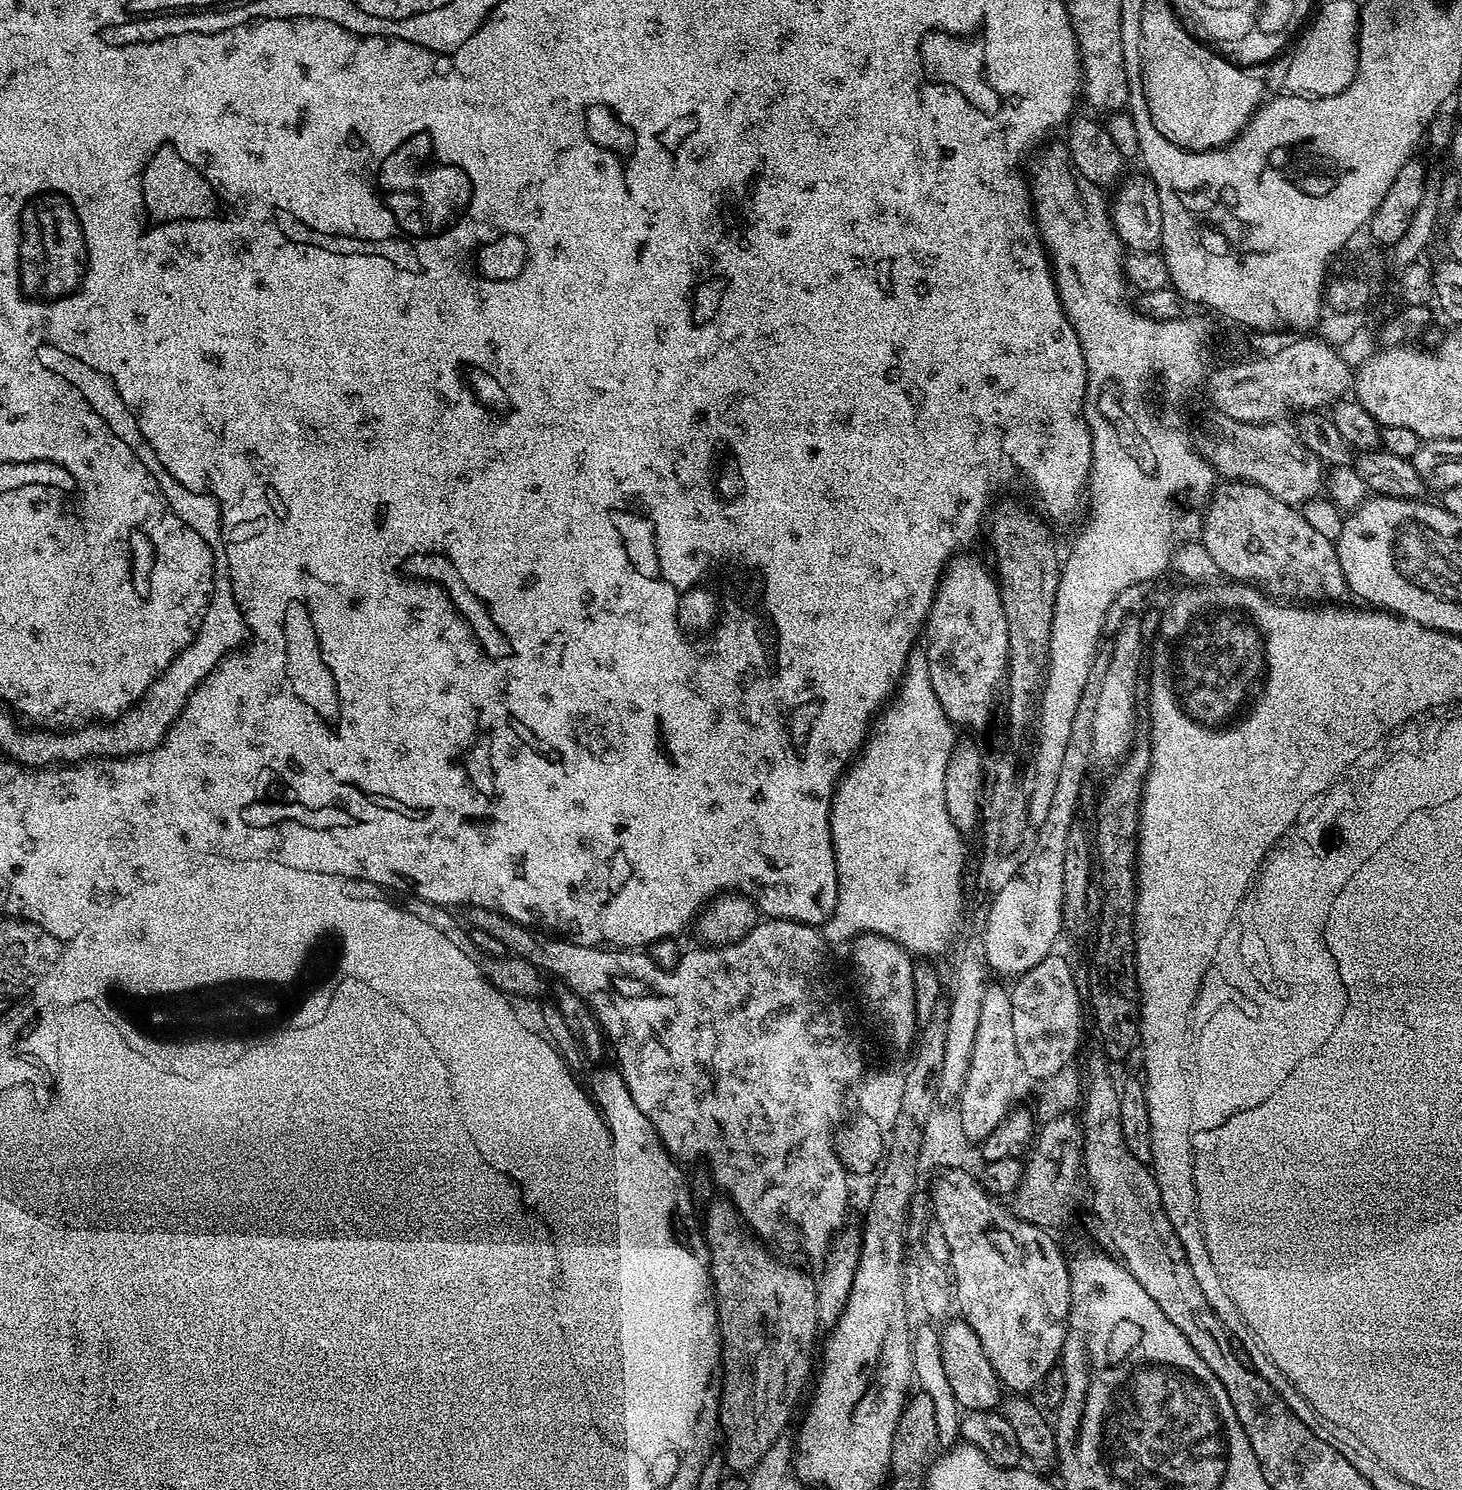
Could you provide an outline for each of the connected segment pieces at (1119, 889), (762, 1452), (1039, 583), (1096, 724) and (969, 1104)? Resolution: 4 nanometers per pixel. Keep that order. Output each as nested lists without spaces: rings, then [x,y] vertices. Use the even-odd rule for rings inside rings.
[[[1085,884],[1087,890],[1084,898],[1084,910],[1078,918],[1068,918],[1066,916],[1066,902],[1062,900],[1059,924],[1056,926],[1055,937],[1046,950],[1044,956],[1030,964],[1030,972],[1044,964],[1050,958],[1058,958],[1064,962],[1068,970],[1068,978],[1076,996],[1076,1034],[1082,1036],[1082,1044],[1076,1044],[1074,1036],[1074,1046],[1070,1054],[1066,1056],[1060,1071],[1060,1076],[1094,1076],[1098,1071],[1105,1078],[1116,1078],[1118,1084],[1118,1106],[1123,1103],[1124,1087],[1127,1087],[1130,1078],[1122,1076],[1120,1068],[1112,1060],[1120,1056],[1120,1052],[1126,1048],[1130,1034],[1132,1034],[1132,1013],[1138,1009],[1138,993],[1135,979],[1135,955],[1132,935],[1134,932],[1134,915],[1136,901],[1135,884]]]
[[[727,1198],[716,1200],[702,1214],[702,1231],[704,1242],[707,1244],[708,1266],[711,1272],[711,1299],[716,1306],[717,1326],[720,1327],[720,1358],[719,1375],[725,1380],[724,1394],[724,1425],[728,1428],[729,1451],[732,1464],[735,1464],[735,1473],[744,1474],[751,1470],[761,1459],[768,1455],[772,1444],[781,1439],[784,1427],[788,1421],[793,1419],[793,1414],[789,1411],[789,1404],[792,1404],[793,1397],[800,1389],[800,1383],[804,1380],[804,1373],[808,1367],[808,1346],[811,1340],[811,1302],[812,1289],[810,1278],[807,1271],[796,1269],[790,1264],[779,1264],[770,1253],[767,1252],[765,1245],[761,1243],[755,1235],[750,1234],[740,1218],[740,1213],[732,1205],[732,1201]]]
[[[1000,504],[995,505],[994,511],[990,516],[990,524],[992,520],[992,552],[996,555],[996,568],[994,564],[994,572],[998,577],[998,583],[1000,586],[1000,597],[1002,598],[1002,610],[1006,614],[1006,630],[1008,631],[1008,670],[1006,673],[1006,692],[1008,688],[1008,724],[1012,727],[1012,732],[1016,736],[1020,736],[1028,728],[1028,723],[1033,723],[1034,713],[1038,708],[1038,697],[1041,695],[1044,681],[1046,679],[1046,673],[1048,670],[1048,651],[1050,650],[1050,622],[1052,621],[1052,615],[1054,614],[1054,598],[1056,597],[1056,591],[1058,590],[1058,582],[1060,581],[1060,570],[1062,567],[1061,557],[1056,557],[1056,548],[1052,545],[1052,536],[1048,533],[1049,525],[1045,523],[1043,519],[1039,520],[1032,512],[1027,512],[1024,508],[1019,508],[1016,504]]]
[[[1136,622],[1121,626],[1112,644],[1112,657],[1104,668],[1100,689],[1096,692],[1090,727],[1096,731],[1096,756],[1100,756],[1100,760],[1112,760],[1112,756],[1120,756],[1120,752],[1124,752],[1124,744],[1128,744],[1128,728],[1132,728],[1132,672],[1136,672],[1136,668],[1132,668],[1132,656],[1136,656],[1137,630]]]
[[[987,985],[979,1006],[978,1026],[966,1078],[956,1098],[960,1116],[957,1125],[966,1140],[980,1144],[999,1126],[1010,1108],[1007,1101],[1014,1090],[1017,1076],[1020,1076],[1020,1069],[1012,1028],[1012,1010],[1008,1009],[1005,993],[997,987]],[[986,1113],[990,1116],[987,1120]]]

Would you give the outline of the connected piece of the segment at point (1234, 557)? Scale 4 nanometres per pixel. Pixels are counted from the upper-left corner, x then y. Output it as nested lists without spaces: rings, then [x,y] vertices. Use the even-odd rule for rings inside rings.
[[[1239,481],[1230,493],[1231,499],[1244,500],[1236,509],[1218,507],[1209,513],[1207,529],[1211,536],[1207,539],[1209,546],[1217,547],[1219,557],[1217,564],[1228,569],[1235,576],[1256,576],[1263,584],[1268,584],[1275,592],[1287,592],[1288,595],[1301,595],[1308,602],[1340,602],[1346,587],[1342,568],[1339,566],[1336,545],[1333,541],[1325,540],[1320,531],[1307,521],[1303,511],[1292,506],[1282,507],[1278,497],[1269,495],[1267,490],[1249,486],[1246,481]],[[1220,532],[1221,540],[1212,534]]]

